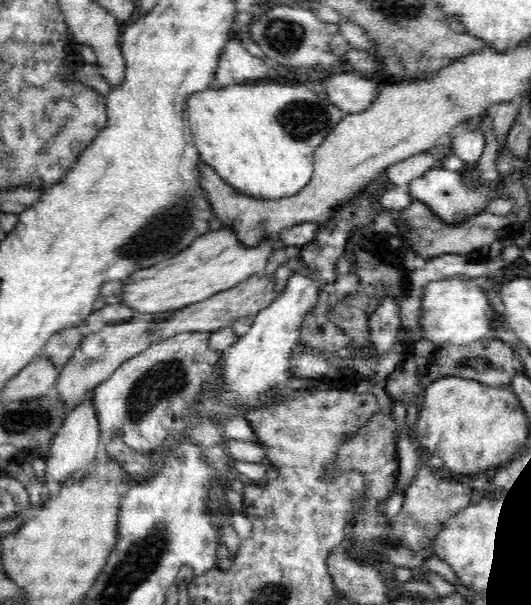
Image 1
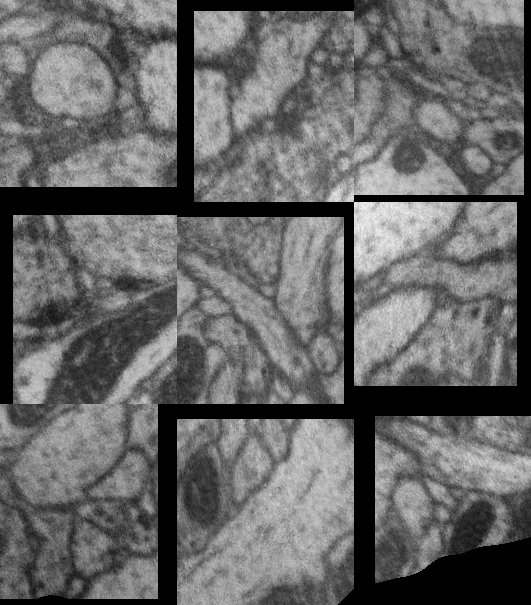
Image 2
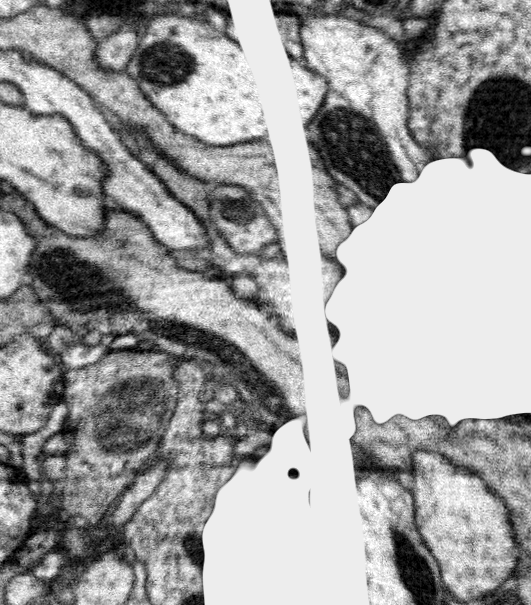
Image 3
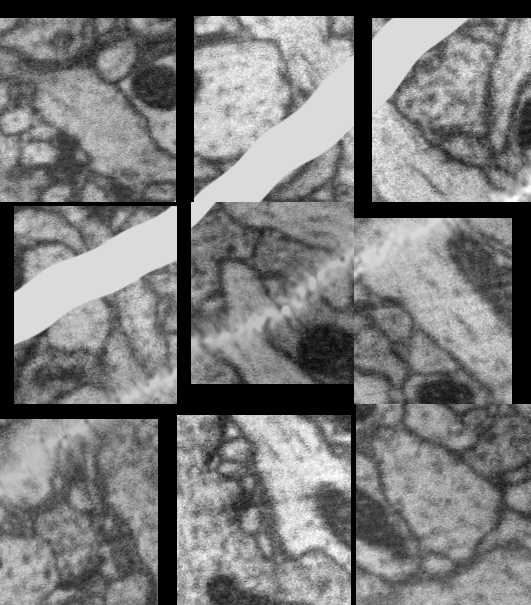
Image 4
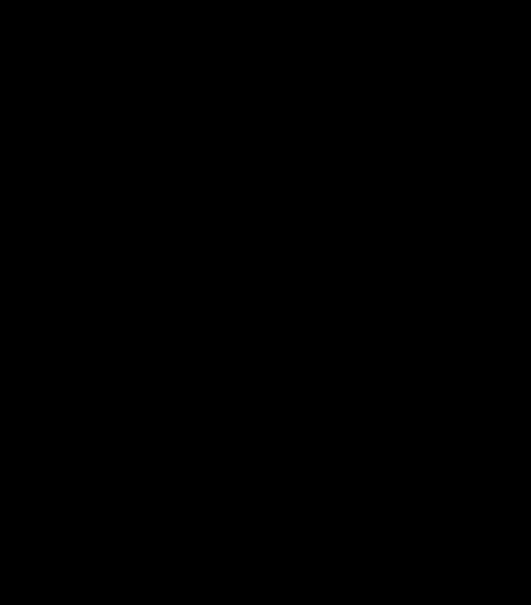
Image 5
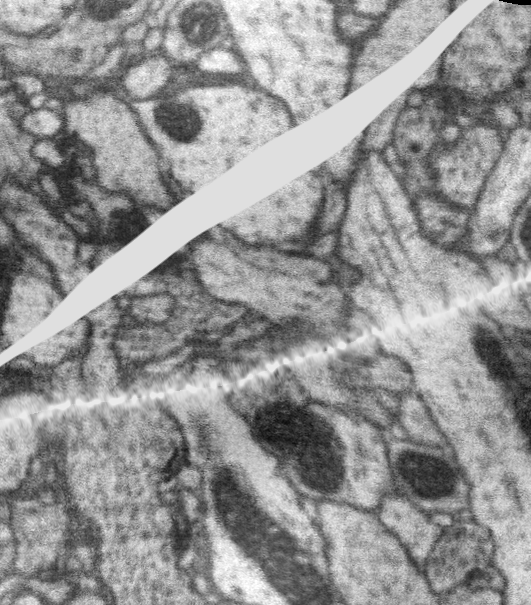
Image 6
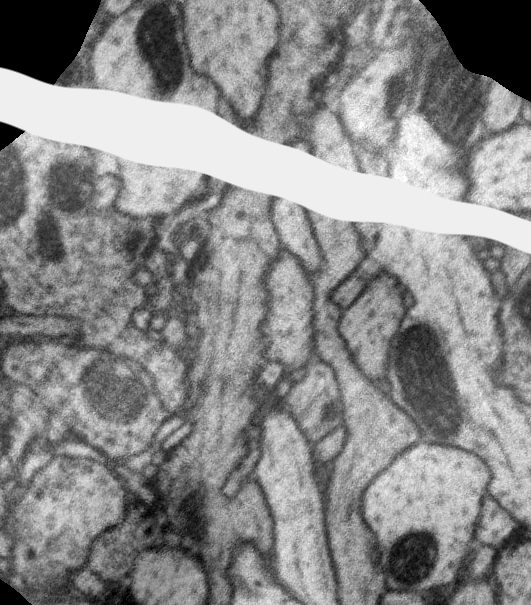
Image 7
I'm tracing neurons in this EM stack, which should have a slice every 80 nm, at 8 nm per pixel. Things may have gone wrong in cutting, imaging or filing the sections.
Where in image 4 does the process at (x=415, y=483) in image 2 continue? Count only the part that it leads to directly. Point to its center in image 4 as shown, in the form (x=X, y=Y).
(x=503, y=226)

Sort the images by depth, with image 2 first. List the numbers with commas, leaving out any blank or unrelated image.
2, 6, 4, 1, 7, 3

